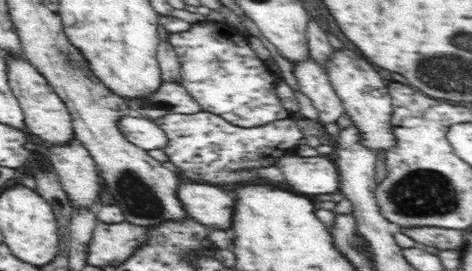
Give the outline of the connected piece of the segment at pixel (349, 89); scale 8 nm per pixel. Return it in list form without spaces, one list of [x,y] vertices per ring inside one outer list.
[[[344,47],[335,50],[330,60],[324,64],[326,75],[334,87],[336,95],[341,100],[343,109],[362,137],[362,145],[368,149],[384,149],[385,152],[395,145],[395,136],[391,129],[391,114],[393,111],[392,98],[389,90],[380,78],[380,74],[374,70],[372,64],[368,64],[364,58]]]

